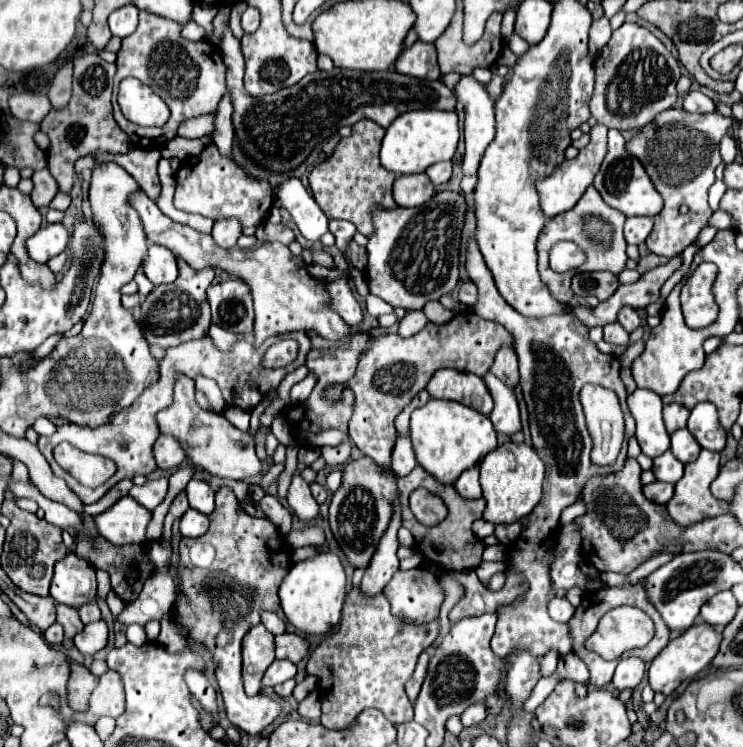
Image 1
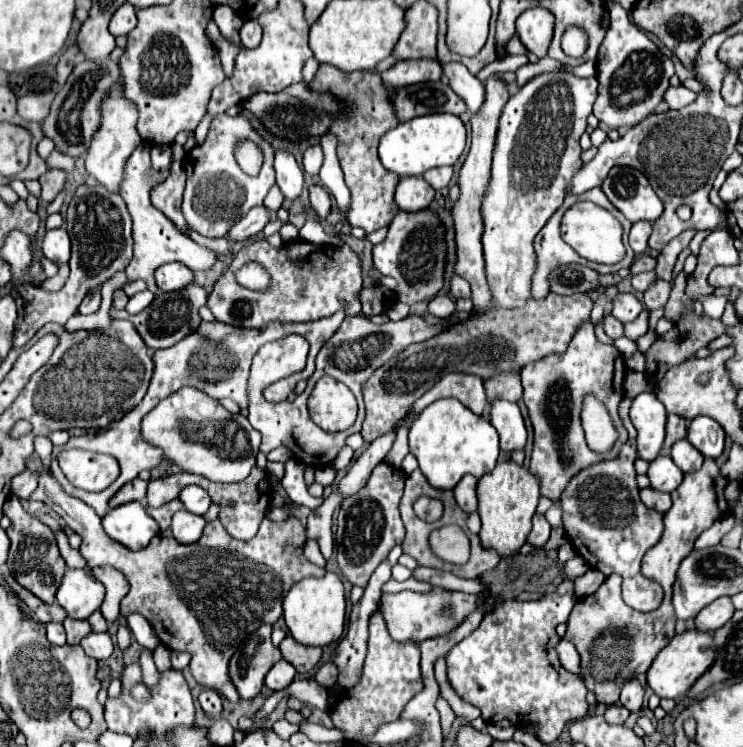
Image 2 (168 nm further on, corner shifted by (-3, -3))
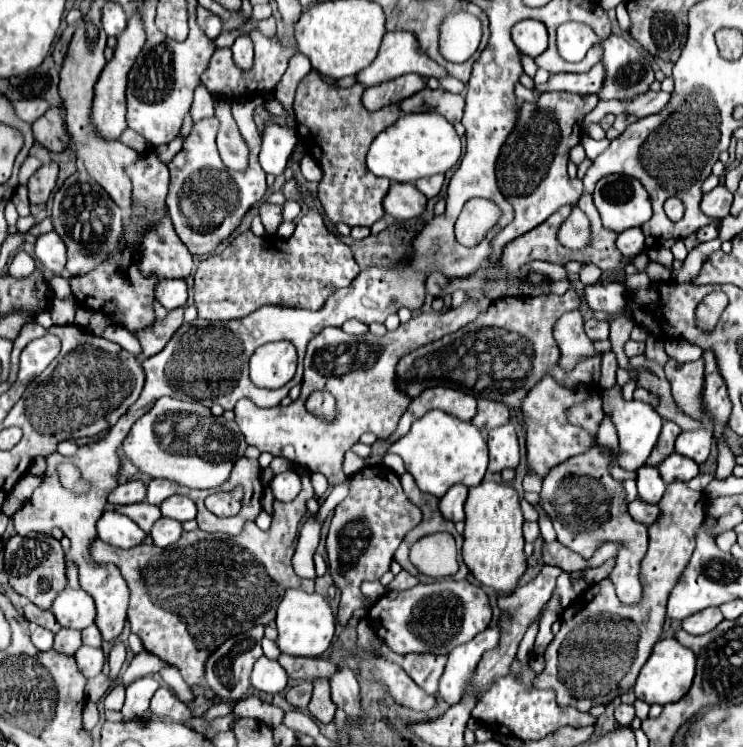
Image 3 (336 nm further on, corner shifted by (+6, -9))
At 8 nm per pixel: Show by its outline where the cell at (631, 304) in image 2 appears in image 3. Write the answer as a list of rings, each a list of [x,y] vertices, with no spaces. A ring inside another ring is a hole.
[[[593,283],[585,285],[583,299],[593,311],[615,313],[625,305],[625,287],[617,283]]]

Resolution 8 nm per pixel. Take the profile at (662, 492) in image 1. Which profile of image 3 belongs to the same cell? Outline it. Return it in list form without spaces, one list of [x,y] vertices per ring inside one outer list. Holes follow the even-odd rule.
[[[641,499],[629,503],[629,515],[637,521],[637,523],[643,523],[643,525],[651,525],[657,515],[659,515],[659,507],[657,505],[651,505],[651,503],[645,503]]]

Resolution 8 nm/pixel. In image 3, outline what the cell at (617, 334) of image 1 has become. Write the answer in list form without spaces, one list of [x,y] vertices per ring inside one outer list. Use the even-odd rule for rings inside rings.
[[[587,319],[585,321],[585,333],[591,341],[599,341],[599,339],[607,339],[609,337],[609,323],[607,321],[595,321],[595,319]]]

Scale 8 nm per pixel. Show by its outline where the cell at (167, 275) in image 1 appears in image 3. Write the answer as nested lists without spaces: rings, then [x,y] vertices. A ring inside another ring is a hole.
[[[173,279],[173,281],[159,281],[155,289],[155,299],[167,309],[179,309],[185,307],[187,303],[187,285],[183,279]]]

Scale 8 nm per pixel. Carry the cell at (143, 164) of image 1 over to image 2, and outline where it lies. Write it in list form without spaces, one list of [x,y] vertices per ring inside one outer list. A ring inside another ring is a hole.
[[[174,161],[172,165],[172,171],[170,171],[170,177],[152,189],[152,205],[156,209],[160,209],[166,217],[170,217],[170,221],[186,233],[186,221],[182,217],[182,211],[180,211],[180,205],[182,205],[182,193],[184,193],[184,181],[186,181],[186,175],[182,171],[182,165]]]

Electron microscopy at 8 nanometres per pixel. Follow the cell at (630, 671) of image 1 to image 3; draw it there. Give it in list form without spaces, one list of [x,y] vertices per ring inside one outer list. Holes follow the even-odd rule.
[[[621,703],[621,705],[615,709],[615,719],[617,719],[617,723],[623,725],[623,727],[631,725],[631,721],[635,719],[635,707]]]

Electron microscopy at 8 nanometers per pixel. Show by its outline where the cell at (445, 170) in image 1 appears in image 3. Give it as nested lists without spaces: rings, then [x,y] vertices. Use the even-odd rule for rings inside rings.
[[[433,175],[433,177],[425,177],[421,181],[415,183],[415,187],[427,197],[427,199],[433,199],[439,195],[441,187],[443,187],[443,175]]]

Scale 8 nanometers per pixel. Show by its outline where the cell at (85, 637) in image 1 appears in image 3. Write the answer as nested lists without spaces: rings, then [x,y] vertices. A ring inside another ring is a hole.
[[[81,647],[77,653],[75,653],[75,661],[77,661],[77,667],[79,671],[85,675],[85,677],[95,677],[103,671],[103,665],[105,665],[105,655],[101,649],[93,649],[93,647]]]

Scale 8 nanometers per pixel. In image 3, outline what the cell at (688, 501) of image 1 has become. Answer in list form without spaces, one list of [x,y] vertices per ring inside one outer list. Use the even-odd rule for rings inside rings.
[[[671,483],[667,485],[659,507],[661,517],[649,527],[649,551],[641,561],[641,601],[627,607],[615,595],[611,579],[603,579],[601,583],[591,585],[587,593],[561,615],[561,631],[545,651],[545,669],[533,679],[535,689],[553,689],[561,707],[589,711],[597,705],[591,697],[603,697],[607,691],[613,691],[613,697],[617,693],[621,695],[621,681],[627,677],[629,669],[633,687],[639,669],[649,659],[653,645],[663,633],[667,597],[691,559],[697,527],[705,521],[707,499],[703,493],[687,489],[685,483]]]

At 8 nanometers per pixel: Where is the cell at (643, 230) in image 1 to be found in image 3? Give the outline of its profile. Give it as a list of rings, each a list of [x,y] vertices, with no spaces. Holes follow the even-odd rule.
[[[635,227],[625,231],[625,233],[619,233],[617,237],[617,249],[625,255],[625,257],[635,257],[643,251],[645,243],[643,243],[643,231],[640,227]]]

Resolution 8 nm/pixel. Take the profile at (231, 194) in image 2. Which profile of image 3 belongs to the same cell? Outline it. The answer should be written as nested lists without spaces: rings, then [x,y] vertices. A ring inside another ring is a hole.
[[[253,97],[253,99],[237,99],[233,103],[233,117],[237,119],[237,127],[241,131],[241,137],[245,139],[249,147],[249,167],[241,171],[231,171],[223,165],[219,151],[217,151],[217,119],[201,119],[195,123],[191,135],[185,139],[183,149],[169,161],[169,171],[171,171],[171,185],[169,185],[169,195],[167,195],[167,207],[169,207],[169,217],[175,227],[175,233],[179,239],[187,245],[191,255],[205,255],[215,251],[241,223],[243,215],[259,203],[265,193],[265,171],[261,169],[257,155],[261,147],[261,135],[255,129],[253,123],[253,111],[257,105],[263,103],[263,97]]]

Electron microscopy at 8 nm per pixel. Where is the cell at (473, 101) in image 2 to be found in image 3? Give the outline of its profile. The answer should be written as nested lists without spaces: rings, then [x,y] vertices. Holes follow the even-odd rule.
[[[393,31],[385,33],[375,61],[355,77],[357,83],[361,83],[367,89],[405,73],[417,73],[421,77],[447,75],[445,69],[441,69],[441,65],[437,65],[433,59],[421,53],[421,47],[417,45],[417,39],[413,39],[413,33]]]

